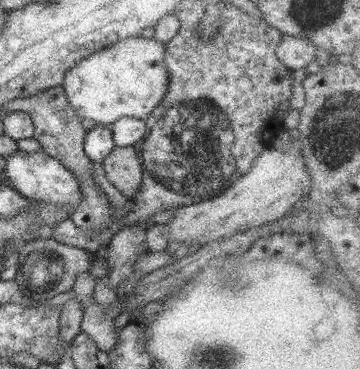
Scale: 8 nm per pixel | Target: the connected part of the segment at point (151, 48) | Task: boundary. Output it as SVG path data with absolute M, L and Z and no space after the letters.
M125 38L115 45L101 50L98 54L85 56L71 68L63 72L61 86L66 94L69 106L76 112L79 118L93 120L97 125L109 125L117 118L139 118L144 120L157 105L157 102L167 92L167 71L163 67L163 54L165 45L153 38Z

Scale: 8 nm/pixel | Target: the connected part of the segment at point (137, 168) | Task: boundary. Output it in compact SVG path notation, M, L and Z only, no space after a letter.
M132 146L113 147L101 162L105 179L125 198L132 200L140 188L141 163Z

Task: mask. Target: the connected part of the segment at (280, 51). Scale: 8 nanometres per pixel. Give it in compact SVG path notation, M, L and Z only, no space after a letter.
M288 35L282 37L277 46L276 56L279 62L291 72L305 68L315 60L316 47L306 39L297 39Z

